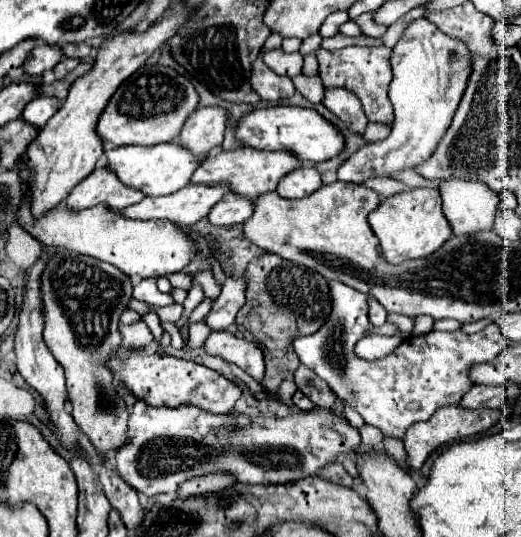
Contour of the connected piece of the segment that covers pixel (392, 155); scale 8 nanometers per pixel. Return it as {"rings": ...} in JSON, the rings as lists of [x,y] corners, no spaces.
{"rings":[[[412,20],[390,54],[394,78],[390,82],[390,102],[396,112],[396,128],[392,134],[374,144],[366,144],[338,168],[338,180],[362,184],[372,176],[390,176],[396,170],[414,168],[428,160],[434,152],[440,136],[450,126],[450,120],[458,108],[458,100],[466,88],[470,76],[470,52],[462,42],[450,40],[450,36],[438,32],[438,28],[426,20]]]}

